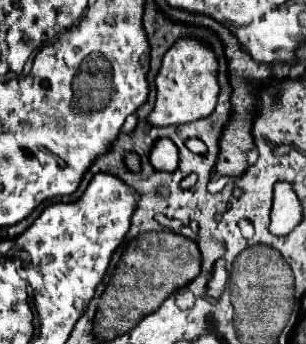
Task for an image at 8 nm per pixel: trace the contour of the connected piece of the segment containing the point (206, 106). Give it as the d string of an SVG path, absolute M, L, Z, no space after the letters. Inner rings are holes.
M191 36L179 38L163 56L161 70L155 78L157 102L149 116L149 124L169 126L169 124L187 124L207 118L215 110L221 92L217 82L217 72L219 72L219 62L209 44L203 44L201 40Z

